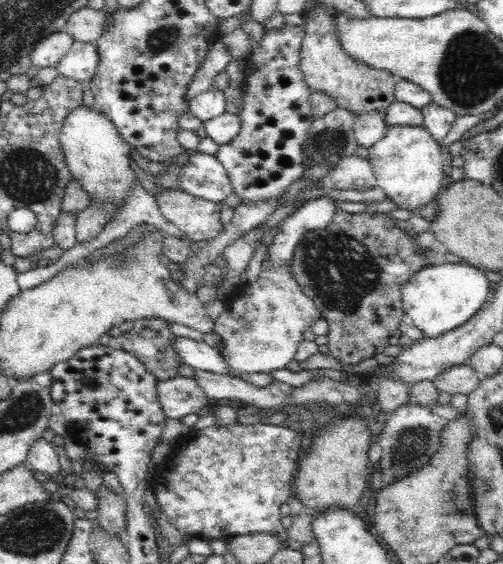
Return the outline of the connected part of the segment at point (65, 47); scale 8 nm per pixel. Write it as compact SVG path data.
M65 29L42 39L32 47L30 60L32 60L33 67L36 70L42 67L55 67L72 45L73 38Z

